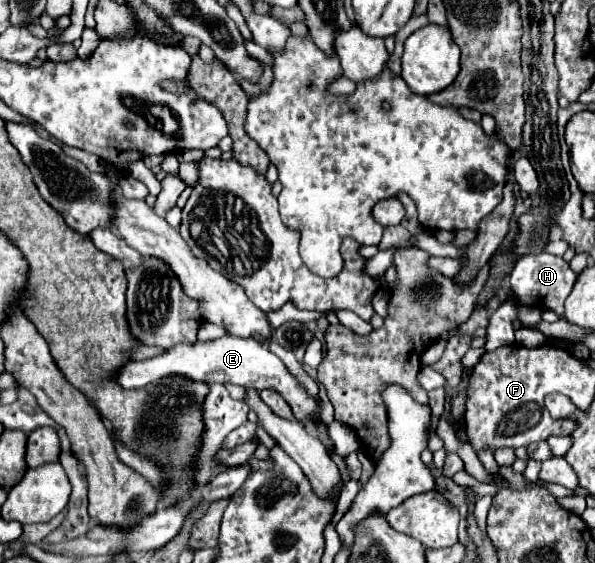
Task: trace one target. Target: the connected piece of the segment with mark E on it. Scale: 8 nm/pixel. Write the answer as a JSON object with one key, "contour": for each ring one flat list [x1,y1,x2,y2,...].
{"contour":[[223,336,219,340,211,340,211,342,193,342,193,344,177,344,169,350,165,350,161,356,155,358,147,358,141,362,129,362,117,376,117,382,123,388,143,388,149,382,155,382,161,376,167,374,183,374,195,382,231,382,237,386,247,386,247,388,255,388,257,392,271,388,277,390,279,394,283,394,283,398,289,402,289,406,293,408,295,418,305,424,311,426,311,418,319,416,319,404,307,396,307,392,303,390,303,386,289,374,289,370,285,368,285,364,267,350,267,346,259,344,257,340,243,340,243,338,235,338,235,336]]}

